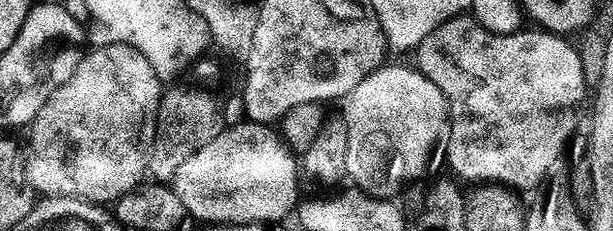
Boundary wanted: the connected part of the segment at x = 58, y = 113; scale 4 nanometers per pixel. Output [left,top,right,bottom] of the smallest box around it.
[25,44,161,203]

